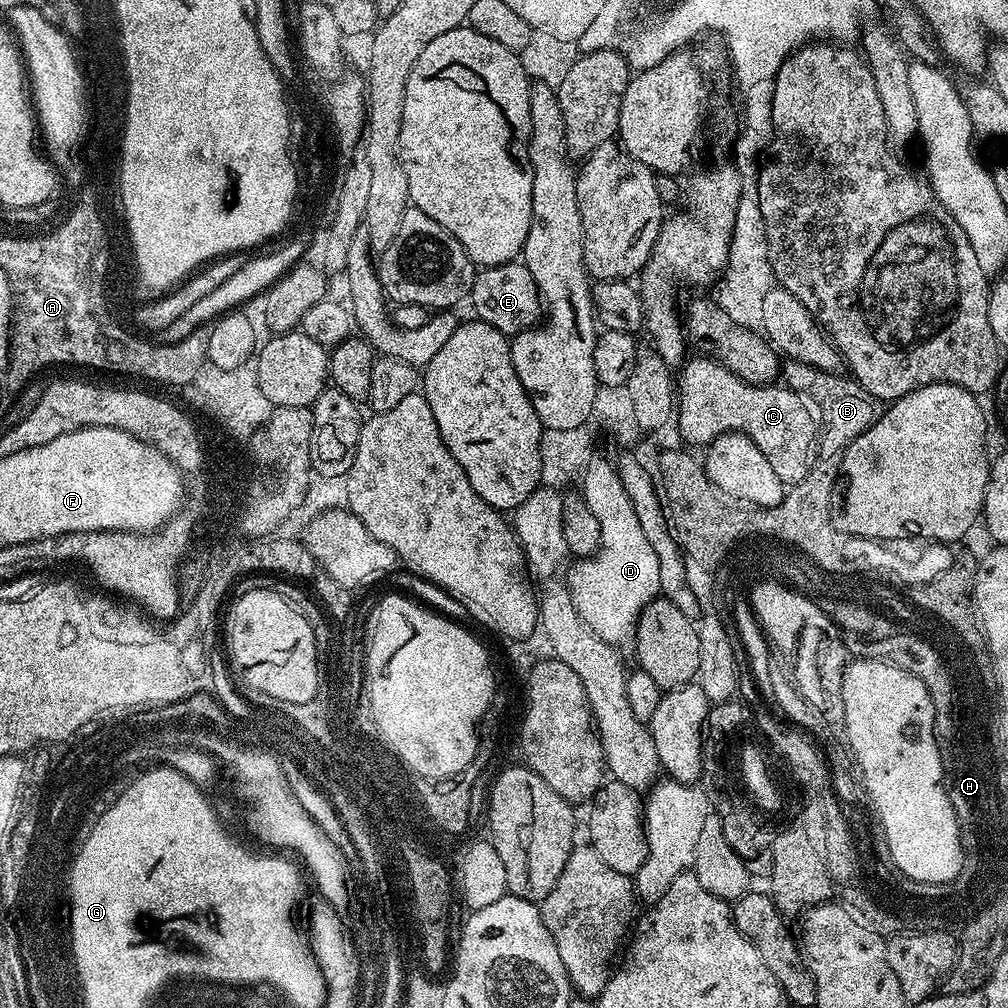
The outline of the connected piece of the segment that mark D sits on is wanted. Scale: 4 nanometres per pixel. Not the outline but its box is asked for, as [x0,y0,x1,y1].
[566,458,660,638]

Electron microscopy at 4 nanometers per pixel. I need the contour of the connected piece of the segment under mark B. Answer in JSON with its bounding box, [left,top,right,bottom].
[781,359,876,452]

